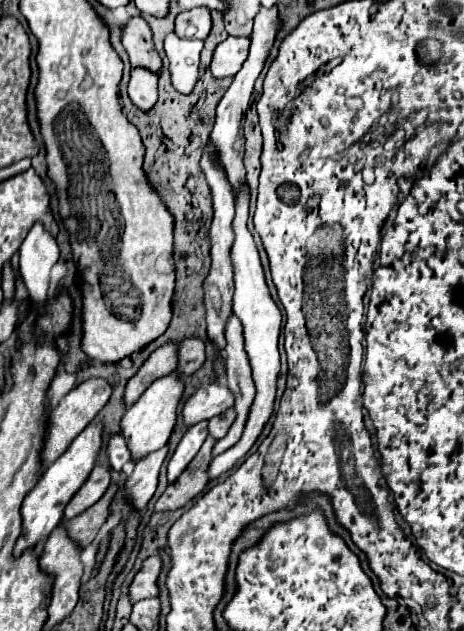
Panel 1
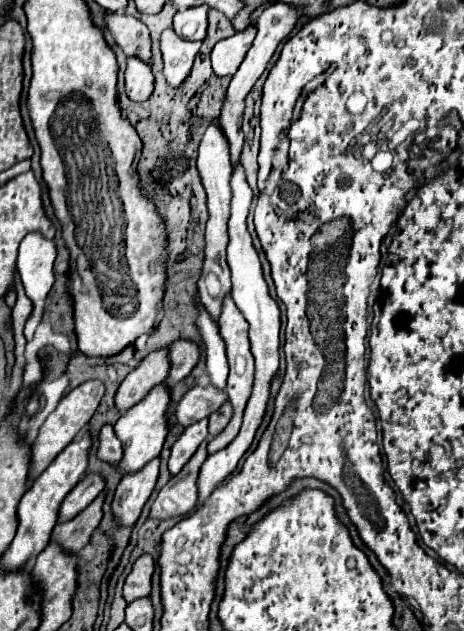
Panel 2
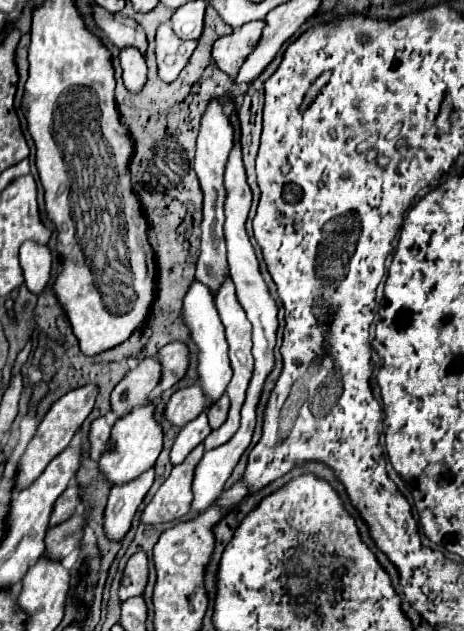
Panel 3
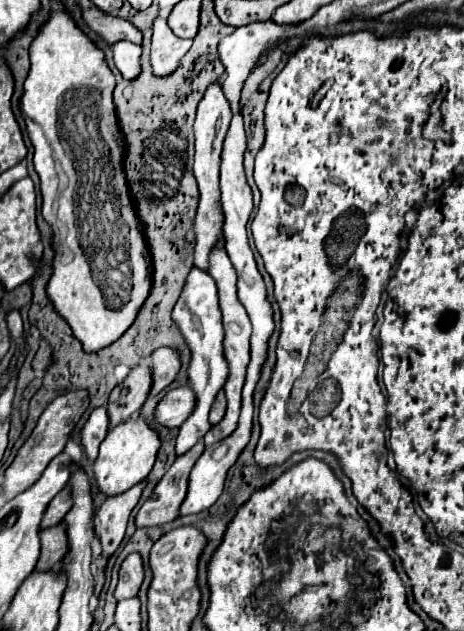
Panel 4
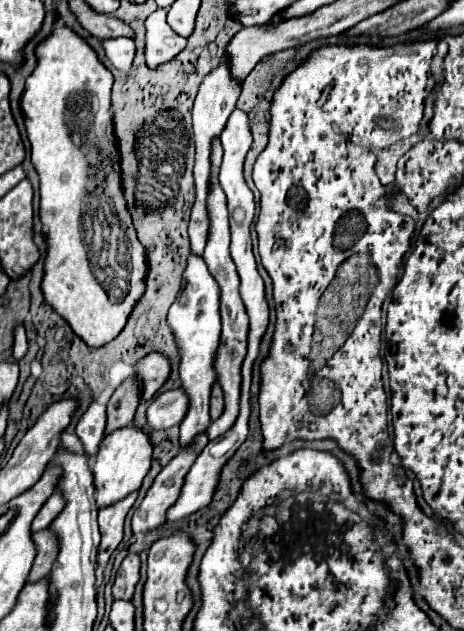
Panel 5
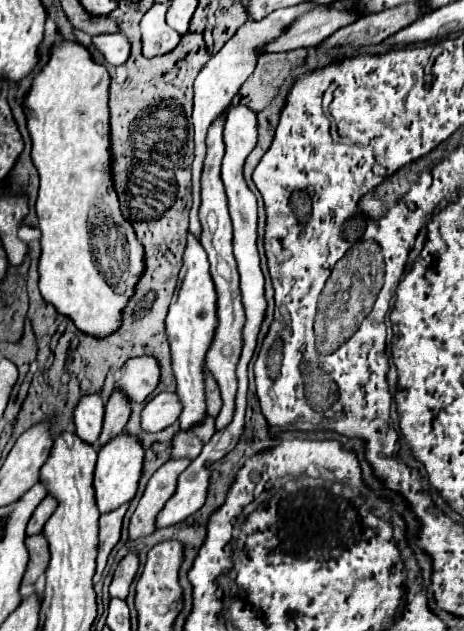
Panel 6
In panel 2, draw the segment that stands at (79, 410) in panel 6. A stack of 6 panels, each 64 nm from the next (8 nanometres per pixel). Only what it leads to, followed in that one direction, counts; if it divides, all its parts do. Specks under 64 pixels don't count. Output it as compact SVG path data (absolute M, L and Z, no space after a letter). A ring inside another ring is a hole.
M104 424L98 432L98 452L96 452L98 460L116 464L122 458L122 446L120 440L116 438L112 424Z

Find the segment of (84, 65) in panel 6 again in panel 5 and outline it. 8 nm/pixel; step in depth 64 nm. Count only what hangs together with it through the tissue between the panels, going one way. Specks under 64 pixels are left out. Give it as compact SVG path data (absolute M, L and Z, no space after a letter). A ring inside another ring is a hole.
M56 28L38 48L38 66L26 80L22 110L28 140L32 144L32 164L40 176L40 222L46 228L46 260L42 292L48 304L72 326L88 346L104 346L124 328L128 314L144 292L146 252L124 208L120 192L118 148L112 130L110 88L112 72L100 64L96 52L72 30Z

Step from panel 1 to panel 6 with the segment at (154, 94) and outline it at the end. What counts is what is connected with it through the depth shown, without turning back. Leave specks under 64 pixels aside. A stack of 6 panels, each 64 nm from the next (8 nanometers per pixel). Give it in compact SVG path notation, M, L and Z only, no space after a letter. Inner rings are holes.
M100 34L92 38L92 44L98 48L98 52L106 58L110 64L124 64L124 60L130 56L130 42L120 34Z

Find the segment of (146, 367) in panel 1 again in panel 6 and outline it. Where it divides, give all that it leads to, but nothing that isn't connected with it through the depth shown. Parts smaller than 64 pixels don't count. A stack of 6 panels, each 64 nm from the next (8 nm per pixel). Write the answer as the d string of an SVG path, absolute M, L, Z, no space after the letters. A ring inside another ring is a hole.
M112 392L110 400L106 402L106 412L104 412L104 426L98 438L98 448L106 444L106 440L116 438L122 434L124 424L128 422L130 416L130 404L122 392Z

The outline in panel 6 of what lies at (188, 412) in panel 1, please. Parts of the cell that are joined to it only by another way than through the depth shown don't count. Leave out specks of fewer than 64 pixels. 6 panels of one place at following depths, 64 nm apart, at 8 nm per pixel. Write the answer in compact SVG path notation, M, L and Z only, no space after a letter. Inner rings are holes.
M162 392L154 396L140 414L140 424L144 432L160 432L174 424L180 416L180 402L174 392Z

